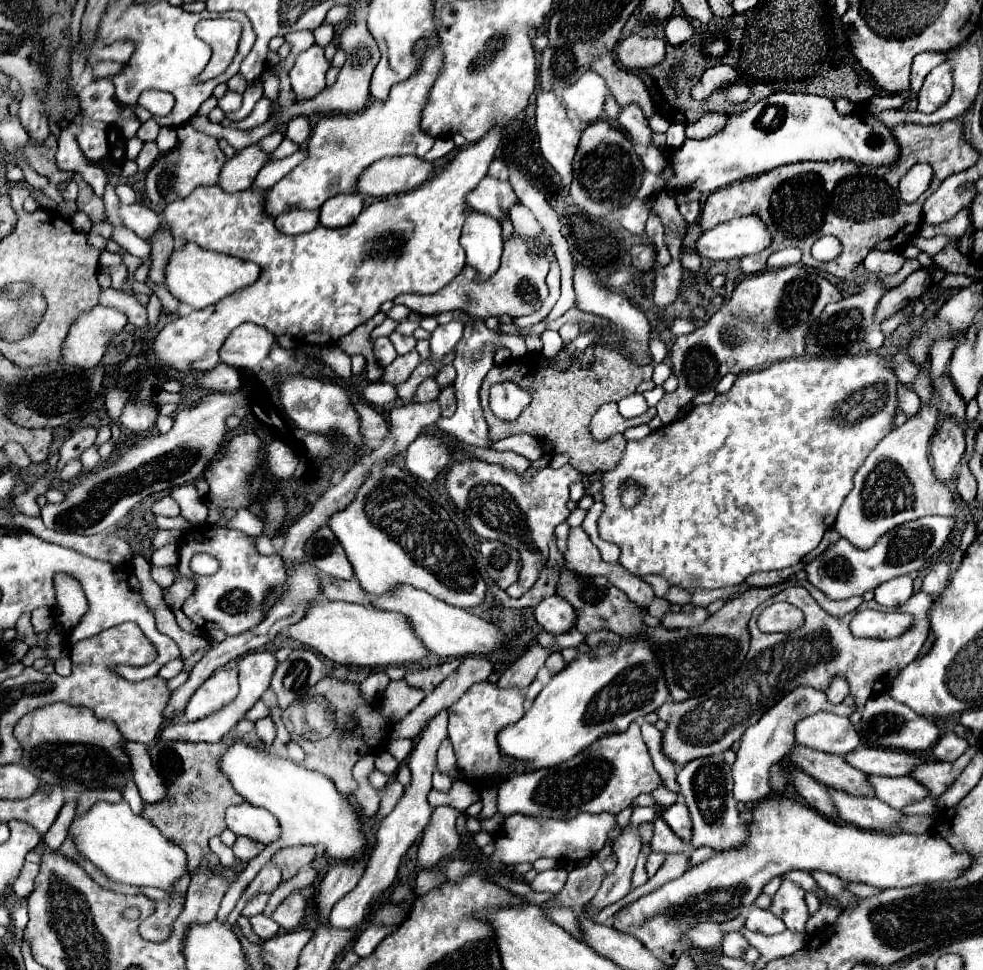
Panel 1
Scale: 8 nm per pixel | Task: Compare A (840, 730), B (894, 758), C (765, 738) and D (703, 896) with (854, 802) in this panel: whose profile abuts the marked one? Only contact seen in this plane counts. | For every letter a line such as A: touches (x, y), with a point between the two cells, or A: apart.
A: apart
B: apart
C: apart
D: touches (861, 827)

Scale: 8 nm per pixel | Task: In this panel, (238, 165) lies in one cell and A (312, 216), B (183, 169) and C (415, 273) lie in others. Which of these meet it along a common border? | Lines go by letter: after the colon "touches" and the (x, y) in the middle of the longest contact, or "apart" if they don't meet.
A: apart
B: touches (221, 169)
C: touches (232, 191)

